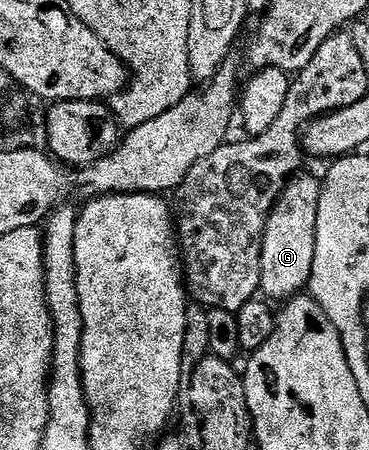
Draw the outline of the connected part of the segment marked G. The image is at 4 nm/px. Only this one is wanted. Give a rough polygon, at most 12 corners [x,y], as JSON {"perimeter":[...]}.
{"perimeter":[[300,173],[267,221],[259,289],[286,304],[311,284],[323,188]]}

